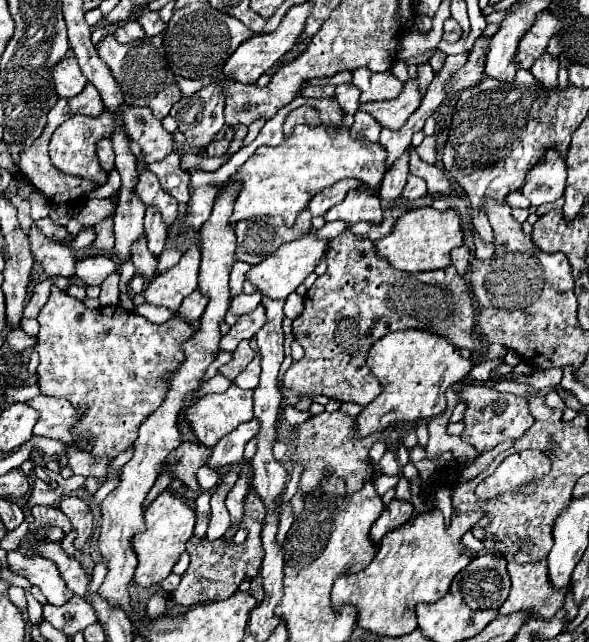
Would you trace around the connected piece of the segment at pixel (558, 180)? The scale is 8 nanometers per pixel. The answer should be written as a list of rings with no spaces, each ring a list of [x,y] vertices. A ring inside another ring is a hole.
[[[549,149],[545,157],[527,173],[521,193],[531,201],[531,207],[557,201],[565,191],[565,155],[559,149]]]

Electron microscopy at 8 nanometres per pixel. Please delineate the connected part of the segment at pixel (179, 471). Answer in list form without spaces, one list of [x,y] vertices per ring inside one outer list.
[[[181,443],[177,451],[171,453],[171,457],[167,457],[165,463],[175,463],[171,467],[173,477],[181,479],[183,483],[187,483],[190,490],[200,493],[202,489],[198,485],[196,478],[197,469],[205,465],[207,457],[211,457],[211,449],[199,443]]]

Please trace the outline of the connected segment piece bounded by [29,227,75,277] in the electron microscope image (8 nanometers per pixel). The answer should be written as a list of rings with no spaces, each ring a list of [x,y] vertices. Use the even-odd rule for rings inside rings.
[[[31,227],[29,241],[31,241],[31,253],[35,261],[43,265],[47,275],[71,277],[75,273],[75,253],[71,249],[53,243],[35,227]]]

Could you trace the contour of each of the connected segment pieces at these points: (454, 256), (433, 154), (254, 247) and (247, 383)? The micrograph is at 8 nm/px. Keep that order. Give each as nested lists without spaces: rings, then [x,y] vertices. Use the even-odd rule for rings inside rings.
[[[457,247],[451,251],[451,263],[455,265],[457,273],[459,275],[465,275],[467,269],[469,269],[469,259],[471,259],[471,253],[467,247]]]
[[[425,137],[425,141],[417,147],[417,153],[423,161],[435,165],[437,163],[437,139],[435,137]]]
[[[305,209],[305,215],[299,217],[295,227],[287,227],[281,217],[251,217],[249,221],[239,221],[235,225],[235,233],[237,233],[235,257],[237,257],[237,261],[245,261],[249,265],[257,265],[265,257],[269,257],[279,245],[295,241],[297,237],[303,237],[309,231],[311,231],[311,213],[309,213],[309,209]]]
[[[259,353],[253,357],[253,361],[245,367],[245,371],[235,379],[235,383],[243,389],[255,389],[257,383],[259,383],[259,373],[261,373],[261,359],[259,359]]]

